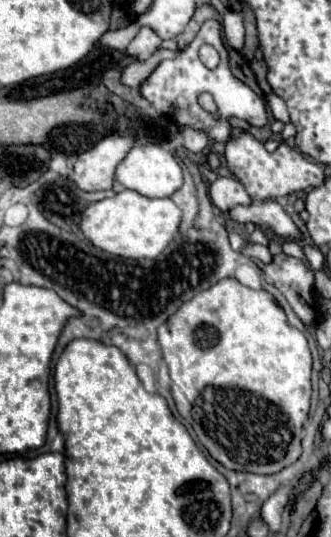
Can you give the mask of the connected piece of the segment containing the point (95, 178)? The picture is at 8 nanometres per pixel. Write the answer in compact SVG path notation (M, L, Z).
M111 135L101 139L93 149L79 155L75 163L73 181L81 191L105 191L113 187L117 165L133 147L135 135Z

